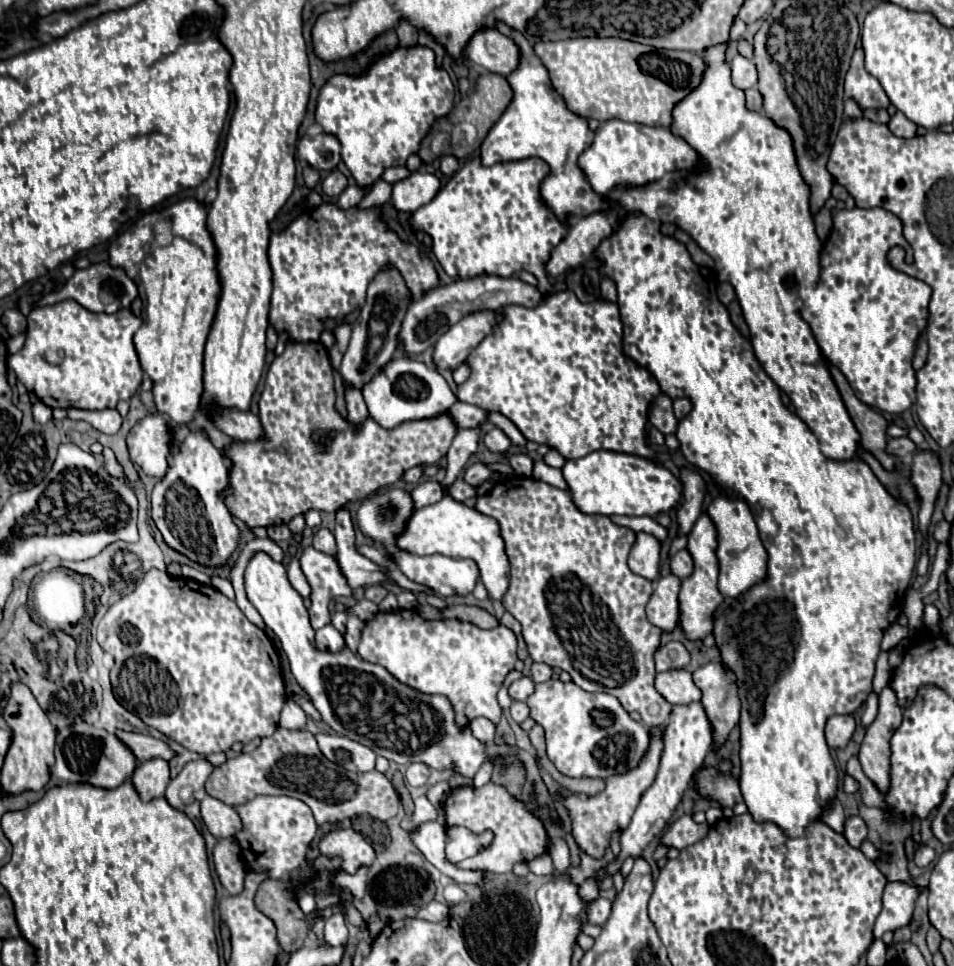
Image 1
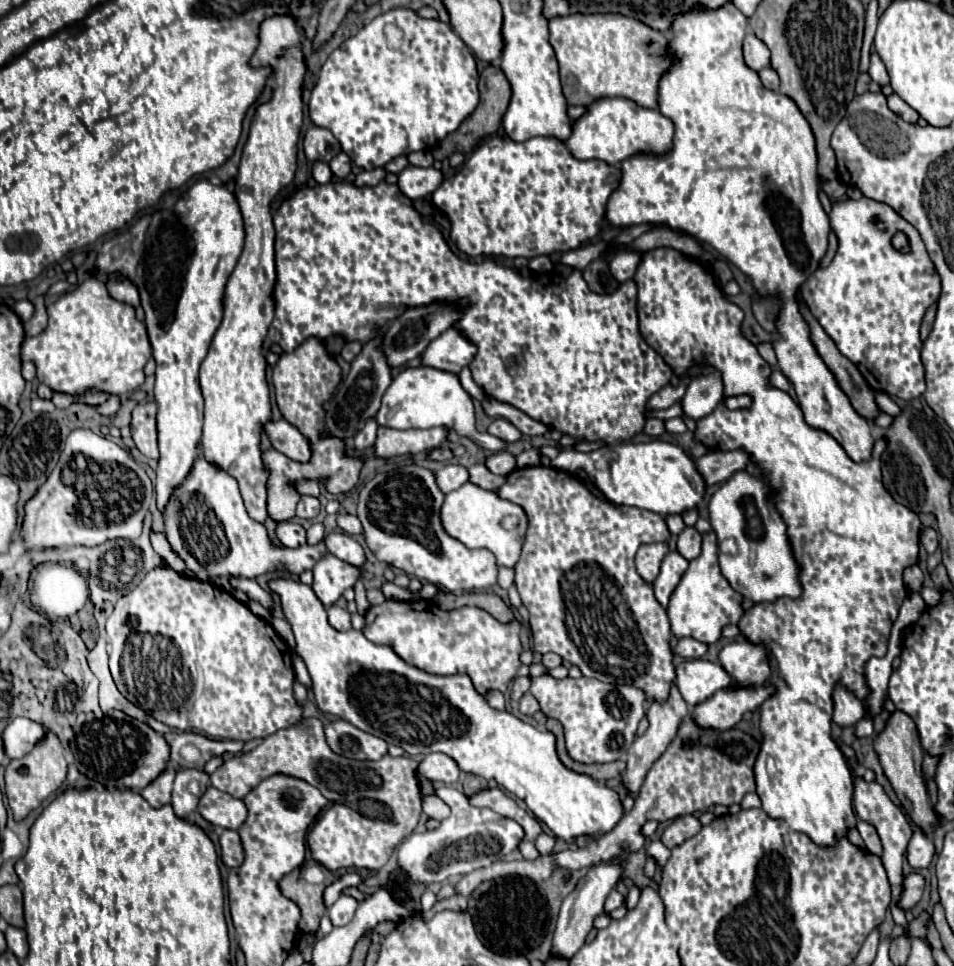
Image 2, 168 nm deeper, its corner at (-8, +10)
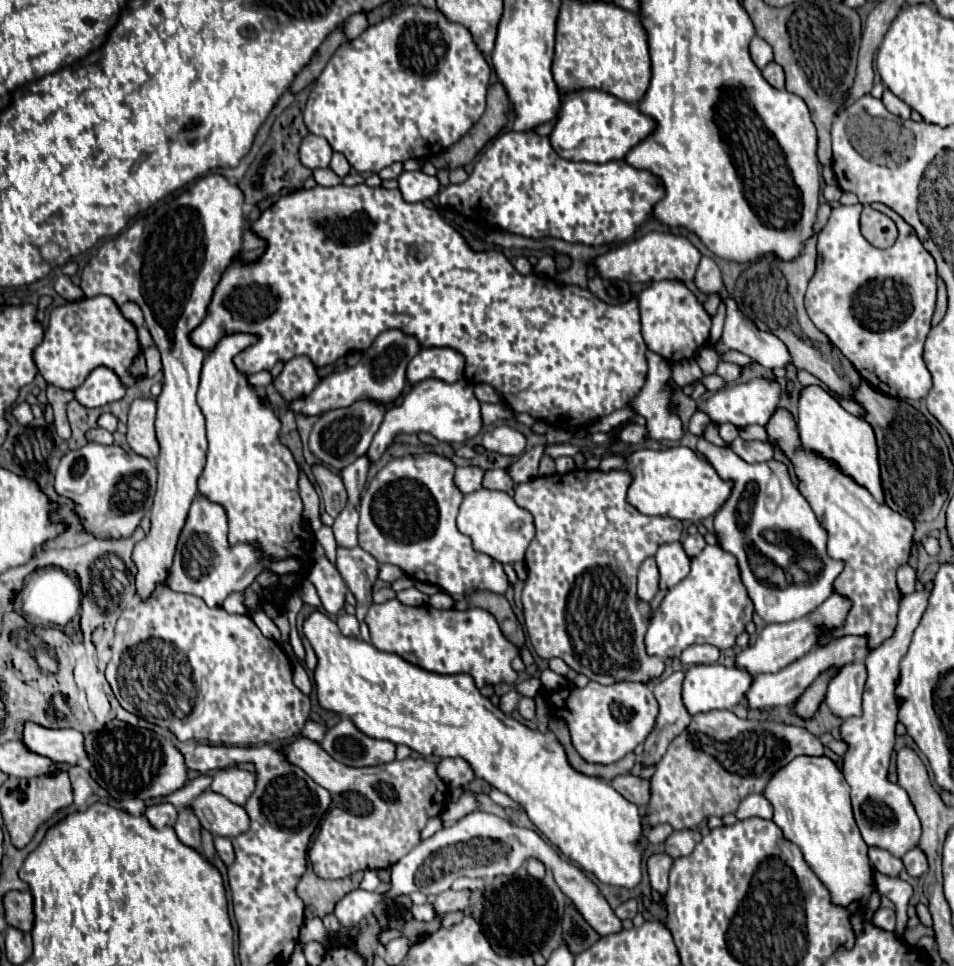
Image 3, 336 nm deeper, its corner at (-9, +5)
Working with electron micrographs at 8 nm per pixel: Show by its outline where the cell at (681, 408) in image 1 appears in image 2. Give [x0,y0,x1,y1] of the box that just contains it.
[683,372,723,420]

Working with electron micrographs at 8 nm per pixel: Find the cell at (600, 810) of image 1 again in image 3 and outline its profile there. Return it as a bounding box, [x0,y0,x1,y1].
[642,673,690,767]

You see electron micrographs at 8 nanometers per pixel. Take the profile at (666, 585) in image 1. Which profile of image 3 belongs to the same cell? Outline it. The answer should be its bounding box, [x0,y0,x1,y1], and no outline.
[656,541,690,591]

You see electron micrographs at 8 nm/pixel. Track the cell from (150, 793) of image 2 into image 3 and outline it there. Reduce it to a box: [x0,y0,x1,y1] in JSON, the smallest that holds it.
[144,803,178,829]

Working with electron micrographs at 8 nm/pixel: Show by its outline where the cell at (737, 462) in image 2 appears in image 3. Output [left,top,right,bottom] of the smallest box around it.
[730,437,774,463]

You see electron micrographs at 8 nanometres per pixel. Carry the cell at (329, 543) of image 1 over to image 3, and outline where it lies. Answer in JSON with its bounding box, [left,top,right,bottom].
[336,547,378,621]

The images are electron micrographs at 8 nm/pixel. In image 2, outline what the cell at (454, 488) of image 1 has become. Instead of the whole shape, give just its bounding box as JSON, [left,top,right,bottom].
[469,464,505,490]

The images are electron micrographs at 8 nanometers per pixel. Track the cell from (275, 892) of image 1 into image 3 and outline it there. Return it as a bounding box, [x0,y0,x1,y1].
[296,865,362,919]

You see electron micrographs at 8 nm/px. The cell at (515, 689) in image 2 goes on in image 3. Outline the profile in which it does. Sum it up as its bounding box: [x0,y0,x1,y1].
[500,689,520,715]

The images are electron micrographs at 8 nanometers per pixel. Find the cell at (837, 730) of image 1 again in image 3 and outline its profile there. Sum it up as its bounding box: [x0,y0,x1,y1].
[826,663,866,719]

